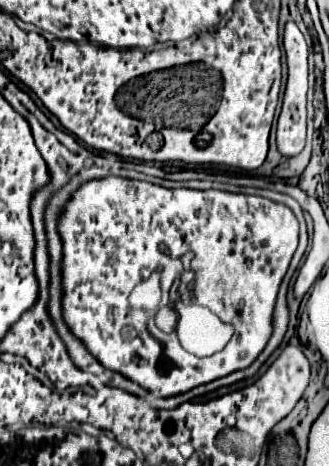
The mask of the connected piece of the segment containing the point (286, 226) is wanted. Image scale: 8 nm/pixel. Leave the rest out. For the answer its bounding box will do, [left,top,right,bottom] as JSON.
[58,177,298,397]

